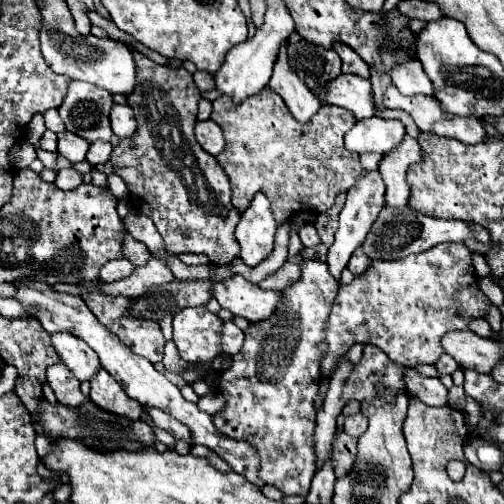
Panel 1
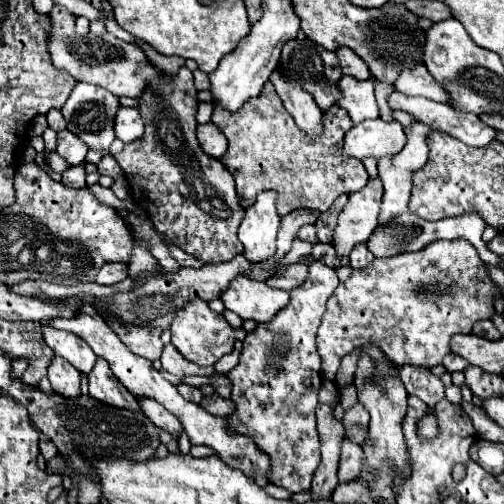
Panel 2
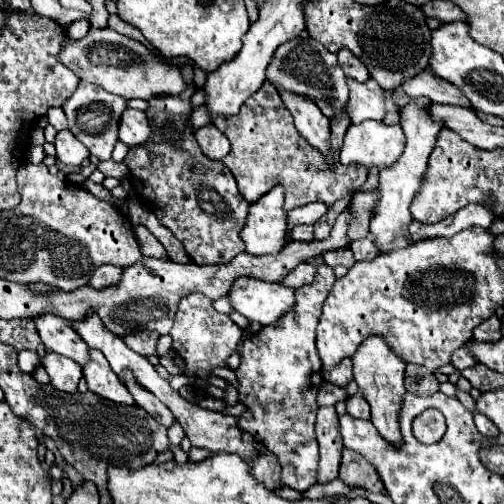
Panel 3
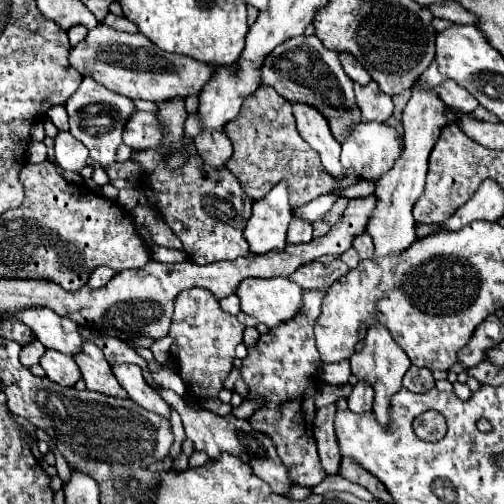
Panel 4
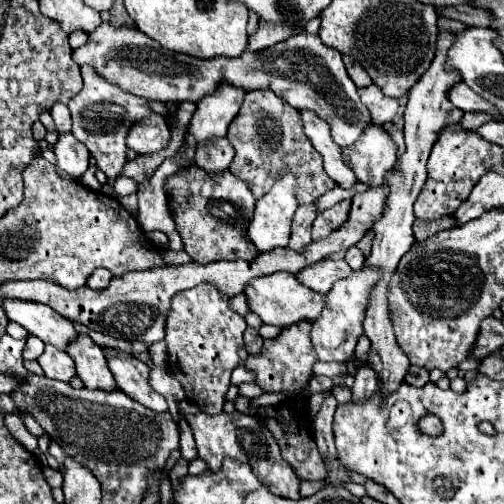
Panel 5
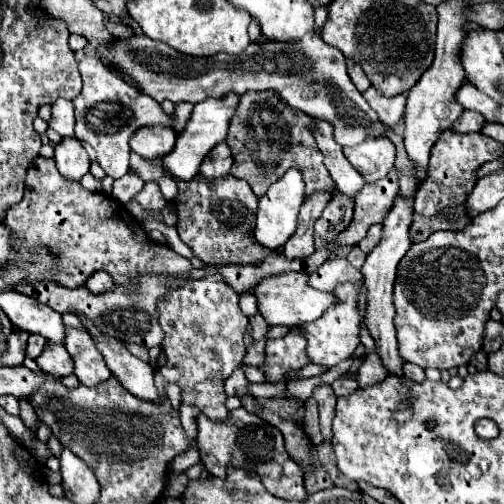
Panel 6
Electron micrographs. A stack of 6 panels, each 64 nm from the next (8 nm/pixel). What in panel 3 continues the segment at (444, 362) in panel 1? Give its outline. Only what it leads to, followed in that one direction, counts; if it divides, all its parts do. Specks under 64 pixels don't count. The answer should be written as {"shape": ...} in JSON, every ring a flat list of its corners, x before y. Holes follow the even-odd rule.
{"shape":[[458,348,454,354,452,354,452,364,458,368,458,370,464,370,468,366,474,366,476,364,476,358,472,356,472,352,468,352,468,348]]}

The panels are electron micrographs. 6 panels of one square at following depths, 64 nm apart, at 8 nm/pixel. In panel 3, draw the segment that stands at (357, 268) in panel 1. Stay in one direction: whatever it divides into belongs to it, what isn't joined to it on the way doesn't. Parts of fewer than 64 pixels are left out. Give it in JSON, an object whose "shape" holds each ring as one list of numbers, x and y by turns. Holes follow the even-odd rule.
{"shape":[[362,238,362,240,354,240,350,244,350,250,354,252,354,258,356,260,372,260,378,250,376,250,376,244,370,240,370,238]]}

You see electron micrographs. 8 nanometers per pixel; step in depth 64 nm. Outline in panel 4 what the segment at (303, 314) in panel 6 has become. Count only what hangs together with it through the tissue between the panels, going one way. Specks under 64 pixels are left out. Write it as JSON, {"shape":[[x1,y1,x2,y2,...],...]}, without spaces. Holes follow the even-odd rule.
{"shape":[[286,276,278,278,246,278,238,286,240,308,258,322,276,328,296,318,302,308,302,288]]}

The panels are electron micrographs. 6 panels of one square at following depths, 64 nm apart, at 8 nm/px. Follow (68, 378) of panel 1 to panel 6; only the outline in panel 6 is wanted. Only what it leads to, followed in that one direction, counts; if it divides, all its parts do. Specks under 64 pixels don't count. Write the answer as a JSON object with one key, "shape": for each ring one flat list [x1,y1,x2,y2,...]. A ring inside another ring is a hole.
{"shape":[[48,344,44,352,36,358,36,364,40,366,40,370,52,376,66,376,74,370,74,362,64,344]]}

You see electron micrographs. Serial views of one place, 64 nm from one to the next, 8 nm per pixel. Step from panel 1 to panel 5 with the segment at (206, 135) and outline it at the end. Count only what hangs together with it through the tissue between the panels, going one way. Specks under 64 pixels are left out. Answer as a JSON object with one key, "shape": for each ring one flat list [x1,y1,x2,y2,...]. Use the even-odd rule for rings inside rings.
{"shape":[[226,138,212,140,196,148,196,166,206,172,228,170,232,164,232,158,234,158,234,148]]}

